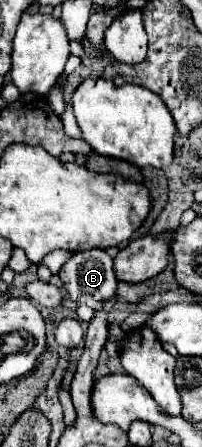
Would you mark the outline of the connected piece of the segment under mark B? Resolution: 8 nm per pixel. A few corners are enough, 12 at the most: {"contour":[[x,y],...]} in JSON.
{"contour":[[104,250],[74,254],[58,272],[70,300],[92,310],[116,294]]}

